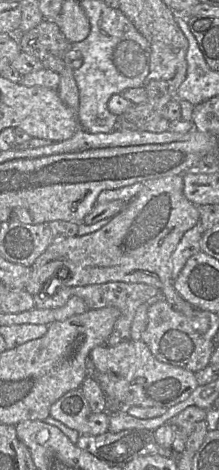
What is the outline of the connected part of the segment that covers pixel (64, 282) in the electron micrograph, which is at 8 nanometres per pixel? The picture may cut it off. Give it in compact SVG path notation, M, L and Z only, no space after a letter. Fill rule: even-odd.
M183 175L143 182L137 195L101 229L83 236L62 238L52 243L31 266L31 276L25 290L34 296L54 286L72 288L108 282L144 283L156 287L159 290L158 298L166 300L176 311L191 315L196 308L176 292L171 277L171 258L174 250L184 233L199 222L198 207L185 197L183 188Z

